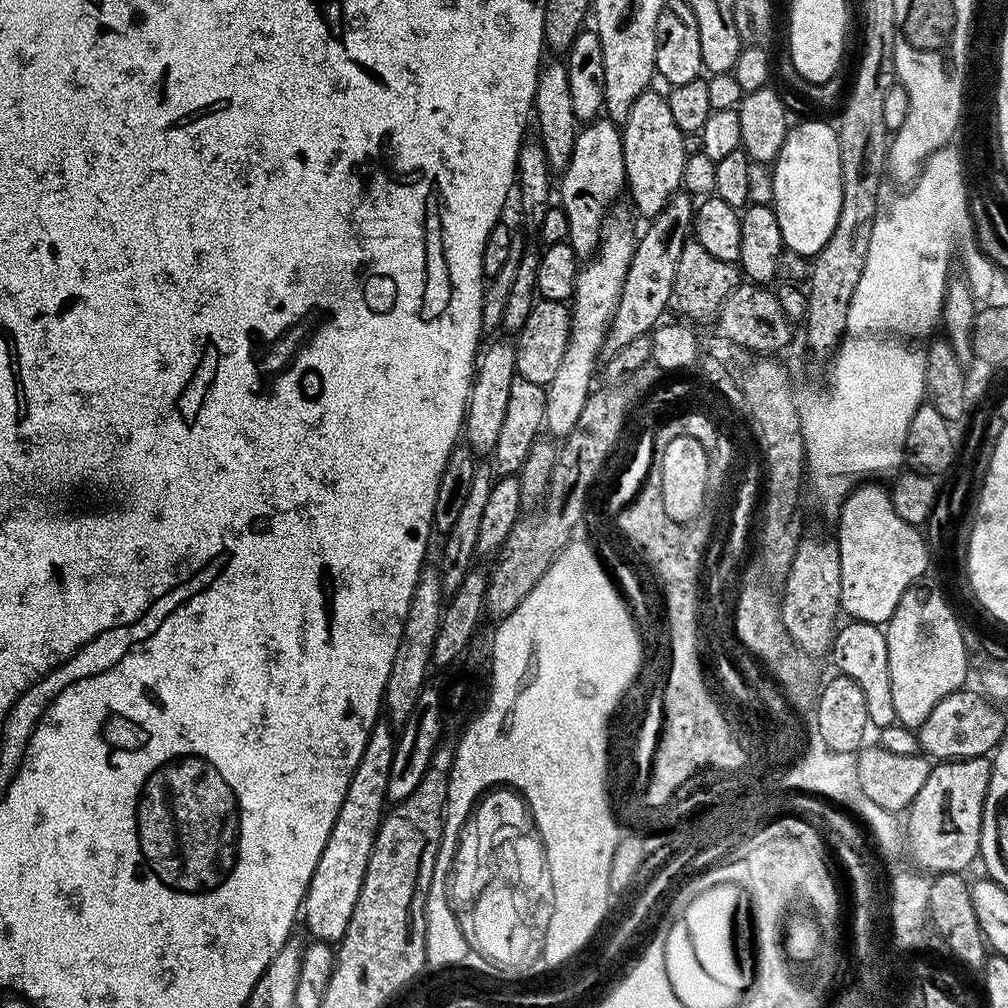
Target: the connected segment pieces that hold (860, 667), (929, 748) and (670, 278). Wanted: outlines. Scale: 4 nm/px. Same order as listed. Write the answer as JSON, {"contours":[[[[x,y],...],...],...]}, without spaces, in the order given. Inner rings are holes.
{"contours":[[[[852,620],[848,625],[837,627],[836,637],[832,639],[832,651],[830,659],[836,663],[835,671],[839,675],[853,679],[862,690],[863,697],[866,698],[866,714],[868,723],[873,729],[889,728],[897,723],[894,714],[894,698],[890,694],[890,658],[888,657],[888,647],[886,646],[886,632],[881,625],[867,624],[861,620]]],[[[968,691],[951,692],[942,702],[938,702],[938,706],[934,706],[926,722],[920,725],[918,748],[925,757],[936,762],[987,757],[1005,739],[1004,716],[996,709],[999,707],[983,695],[975,696]]],[[[681,190],[672,196],[670,202],[661,210],[653,221],[654,226],[645,232],[641,240],[639,238],[635,241],[633,258],[605,334],[605,353],[616,353],[639,335],[649,335],[661,323],[660,315],[663,314],[668,300],[670,304],[674,296],[674,274],[678,270],[678,254],[682,254],[682,246],[687,239],[693,218],[693,197]]]]}

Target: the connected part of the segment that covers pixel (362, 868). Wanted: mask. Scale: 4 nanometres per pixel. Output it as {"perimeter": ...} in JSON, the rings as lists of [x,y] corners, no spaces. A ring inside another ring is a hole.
{"perimeter":[[[380,720],[373,724],[362,758],[351,776],[346,798],[339,808],[338,818],[335,819],[318,866],[308,884],[302,916],[303,919],[305,916],[306,926],[317,941],[337,943],[344,936],[350,918],[353,917],[354,906],[360,900],[369,856],[388,804],[389,772],[397,739],[397,733],[387,721]]]}

